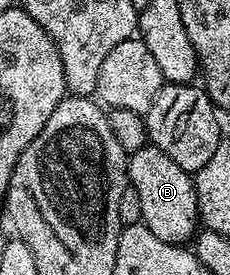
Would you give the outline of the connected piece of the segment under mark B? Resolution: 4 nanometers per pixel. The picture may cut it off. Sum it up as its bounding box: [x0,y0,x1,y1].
[128,143,200,245]

